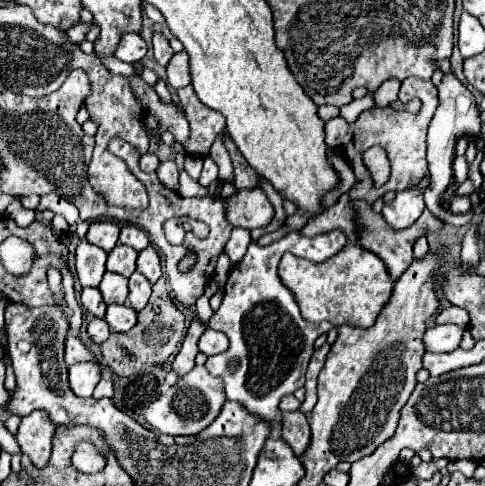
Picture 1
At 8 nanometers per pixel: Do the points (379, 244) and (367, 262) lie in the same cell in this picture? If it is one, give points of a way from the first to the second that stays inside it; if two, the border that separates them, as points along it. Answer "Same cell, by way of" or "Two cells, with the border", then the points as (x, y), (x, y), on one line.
Two cells, with the border (358, 242), (359, 245), (372, 251), (385, 263), (386, 270), (394, 282)

